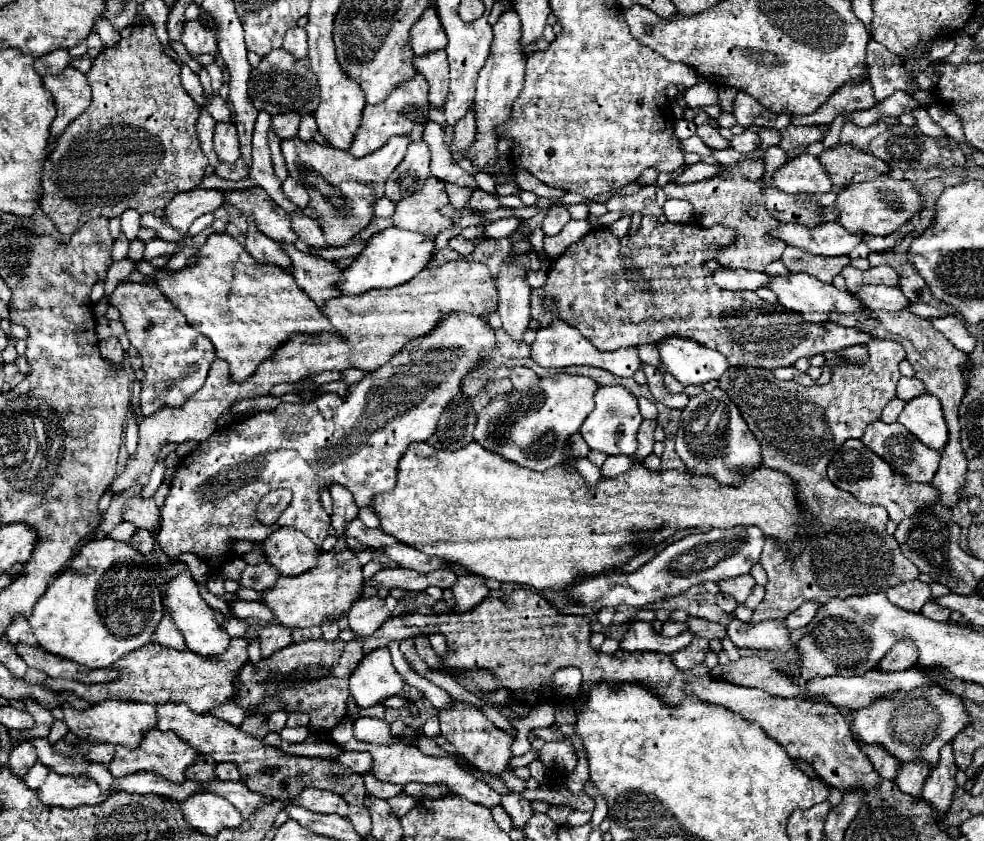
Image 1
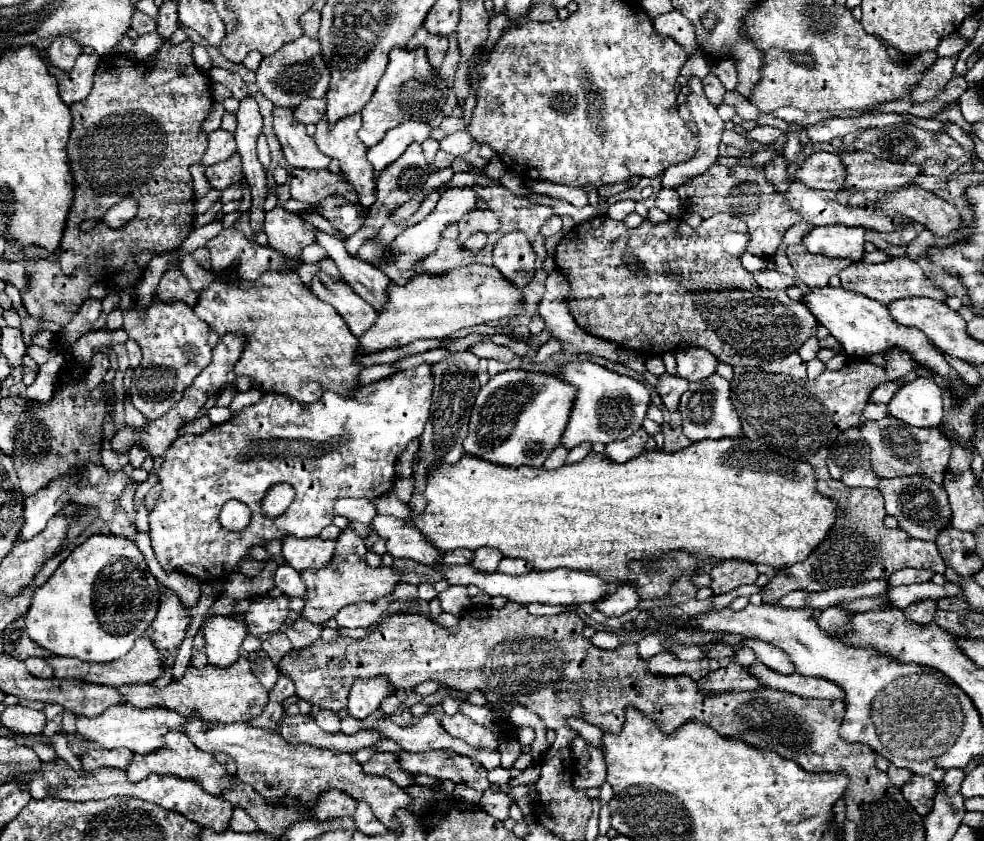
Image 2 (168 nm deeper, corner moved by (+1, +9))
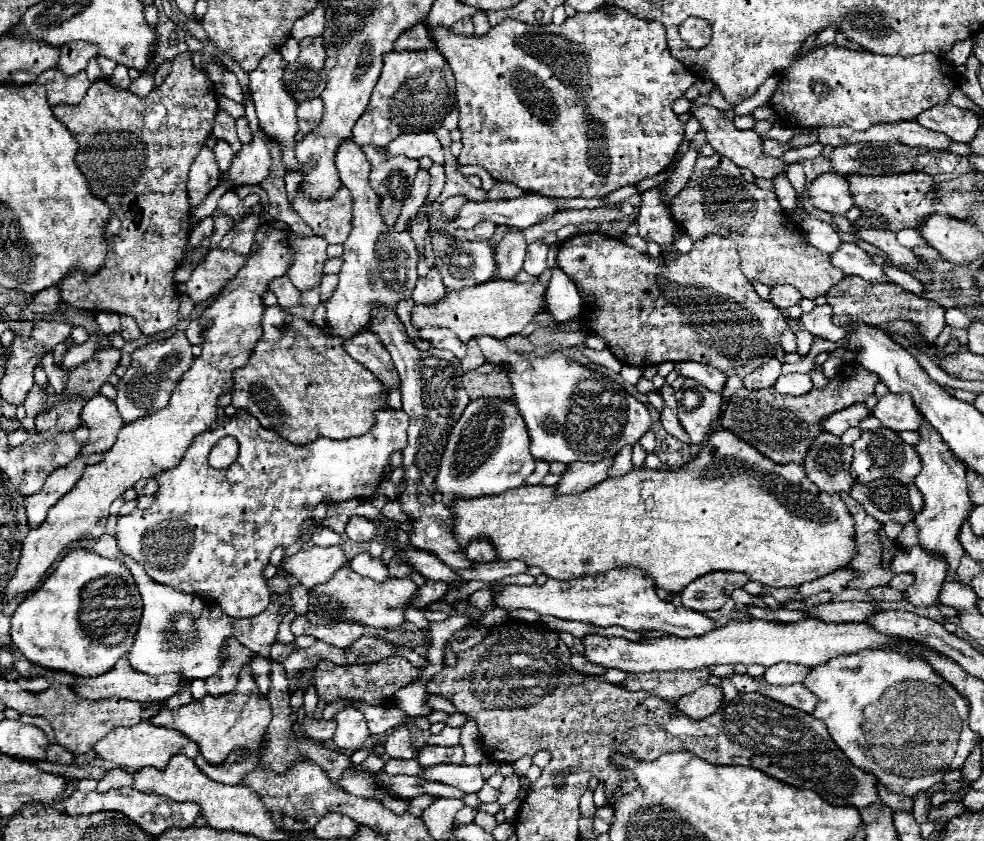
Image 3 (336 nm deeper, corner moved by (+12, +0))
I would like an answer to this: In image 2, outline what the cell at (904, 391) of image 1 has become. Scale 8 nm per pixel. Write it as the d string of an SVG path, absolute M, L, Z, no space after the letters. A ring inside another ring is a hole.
M894 380L894 382L886 382L886 384L880 384L880 388L874 390L872 402L890 402L892 396L898 392L898 388L902 388L902 382L898 382L898 380Z

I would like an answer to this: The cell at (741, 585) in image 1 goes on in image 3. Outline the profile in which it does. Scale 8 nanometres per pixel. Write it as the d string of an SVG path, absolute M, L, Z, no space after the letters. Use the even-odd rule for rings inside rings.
M715 571L707 573L699 579L695 579L687 589L681 593L683 605L693 611L717 611L725 605L725 601L731 597L731 591L737 587L743 587L749 581L745 573L735 571Z

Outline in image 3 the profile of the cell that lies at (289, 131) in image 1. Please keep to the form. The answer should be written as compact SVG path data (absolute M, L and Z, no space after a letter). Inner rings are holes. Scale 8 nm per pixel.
M321 97L307 99L307 101L299 103L297 119L299 119L299 129L303 133L311 133L319 125L321 117L323 117L323 101L321 101Z

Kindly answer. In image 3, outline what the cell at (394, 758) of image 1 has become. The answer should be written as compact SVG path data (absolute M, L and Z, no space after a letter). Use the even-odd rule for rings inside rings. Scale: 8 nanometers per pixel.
M433 765L427 767L421 777L427 781L453 785L465 793L479 793L481 787L485 785L479 767L467 767L467 765Z

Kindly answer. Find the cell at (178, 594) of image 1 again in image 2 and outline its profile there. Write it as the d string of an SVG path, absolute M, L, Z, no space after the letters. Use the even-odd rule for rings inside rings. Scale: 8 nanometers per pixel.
M214 614L204 618L202 634L206 642L204 652L208 656L208 662L214 666L230 666L238 658L246 628L232 616Z

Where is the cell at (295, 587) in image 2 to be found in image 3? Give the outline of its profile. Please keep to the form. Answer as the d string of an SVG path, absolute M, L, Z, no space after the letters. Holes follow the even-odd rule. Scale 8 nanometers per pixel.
M303 585L291 587L291 599L293 599L293 611L297 615L305 615L309 609L309 591Z

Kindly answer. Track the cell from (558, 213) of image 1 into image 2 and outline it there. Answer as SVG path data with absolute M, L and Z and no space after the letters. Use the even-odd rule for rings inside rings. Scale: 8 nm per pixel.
M552 216L552 218L548 218L546 224L542 226L540 234L546 238L546 236L552 236L552 234L556 234L556 232L560 232L560 230L562 230L562 218L560 218L560 216Z

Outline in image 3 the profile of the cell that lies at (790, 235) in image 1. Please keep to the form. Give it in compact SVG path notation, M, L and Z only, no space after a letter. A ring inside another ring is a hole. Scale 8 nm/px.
M843 243L833 253L833 265L843 269L843 273L847 273L847 275L857 275L871 283L889 283L883 267L873 263L871 255L867 255L855 243Z

